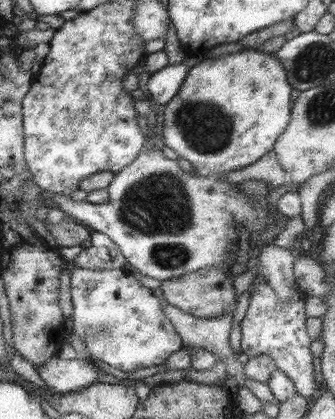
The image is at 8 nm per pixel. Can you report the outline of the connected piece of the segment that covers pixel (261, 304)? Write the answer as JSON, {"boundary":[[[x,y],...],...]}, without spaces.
{"boundary":[[[256,274],[250,284],[249,304],[240,322],[240,350],[249,358],[256,355],[270,355],[276,370],[286,374],[292,380],[296,394],[306,401],[312,398],[316,391],[316,369],[314,357],[309,345],[311,343],[306,334],[304,301],[292,294],[290,302],[280,302],[278,294],[268,286],[267,281],[260,274]]]}

